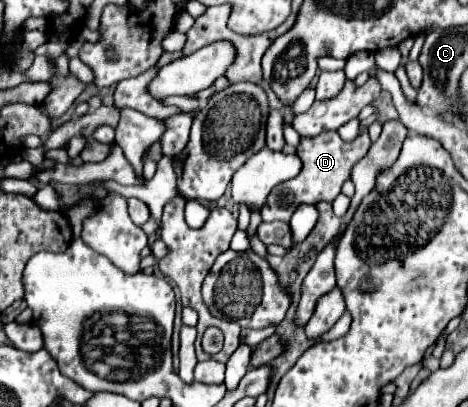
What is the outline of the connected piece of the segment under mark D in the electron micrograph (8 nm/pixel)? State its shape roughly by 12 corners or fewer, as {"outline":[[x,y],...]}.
{"outline":[[338,132],[302,138],[302,170],[278,184],[264,222],[288,222],[298,204],[332,202],[370,150]]}

